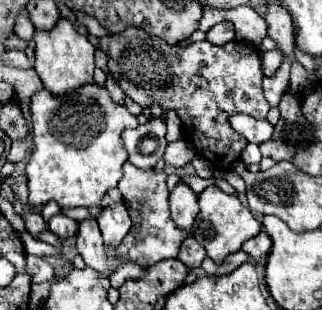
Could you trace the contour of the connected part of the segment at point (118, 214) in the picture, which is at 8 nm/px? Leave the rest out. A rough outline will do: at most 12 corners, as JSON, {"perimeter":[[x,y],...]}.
{"perimeter":[[111,203],[97,215],[105,245],[113,249],[131,229],[123,203]]}

